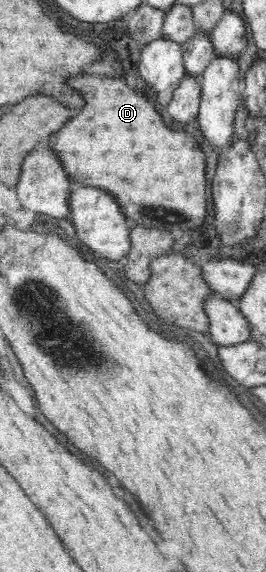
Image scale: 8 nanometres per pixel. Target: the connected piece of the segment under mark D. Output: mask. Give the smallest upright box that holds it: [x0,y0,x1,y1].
[50,75,210,232]

